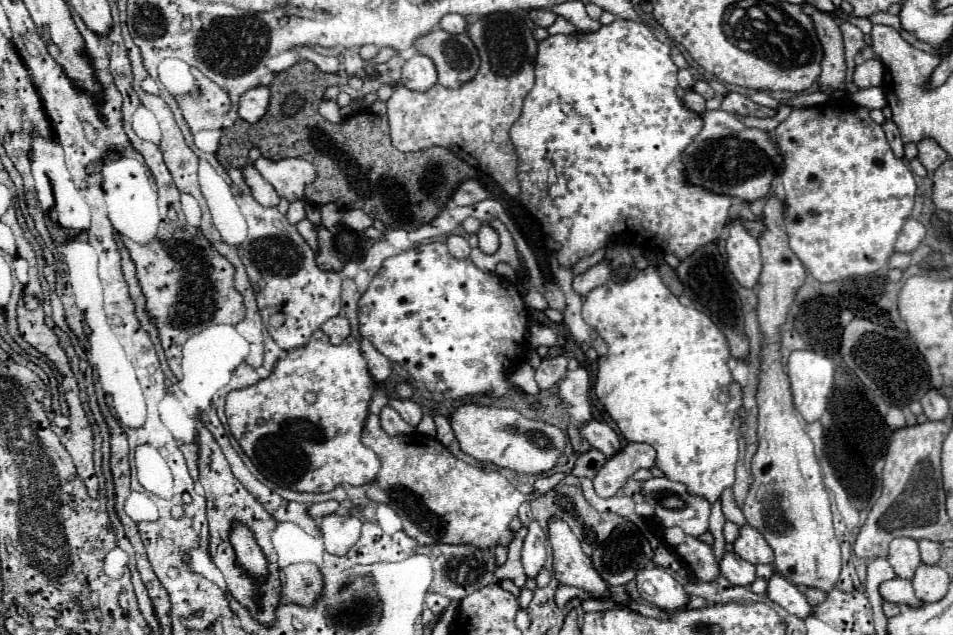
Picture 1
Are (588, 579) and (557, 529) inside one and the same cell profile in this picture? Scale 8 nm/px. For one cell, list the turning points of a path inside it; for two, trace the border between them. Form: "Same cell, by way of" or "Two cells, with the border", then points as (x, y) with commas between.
Same cell, by way of (580, 566)

